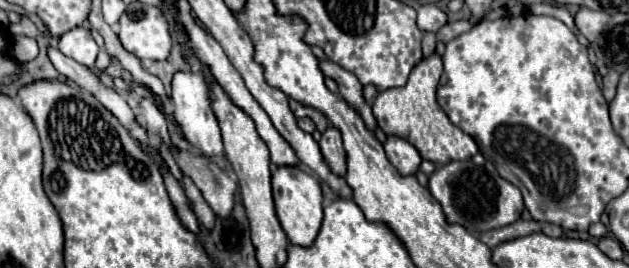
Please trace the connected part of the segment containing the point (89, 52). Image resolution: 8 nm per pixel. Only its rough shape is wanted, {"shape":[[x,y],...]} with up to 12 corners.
{"shape":[[77,26],[59,38],[65,56],[93,68],[99,46]]}

